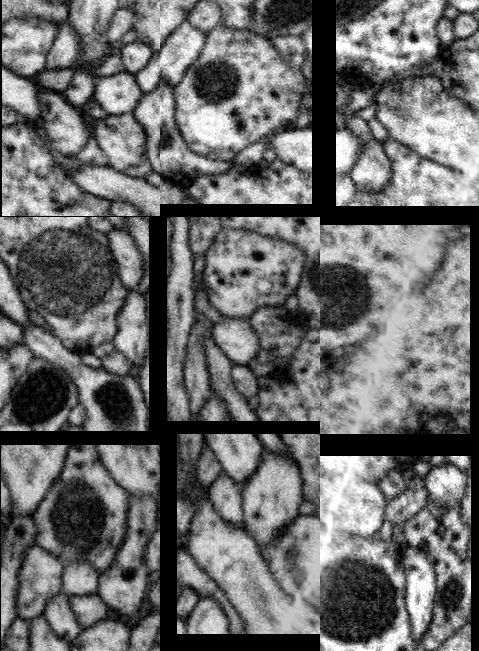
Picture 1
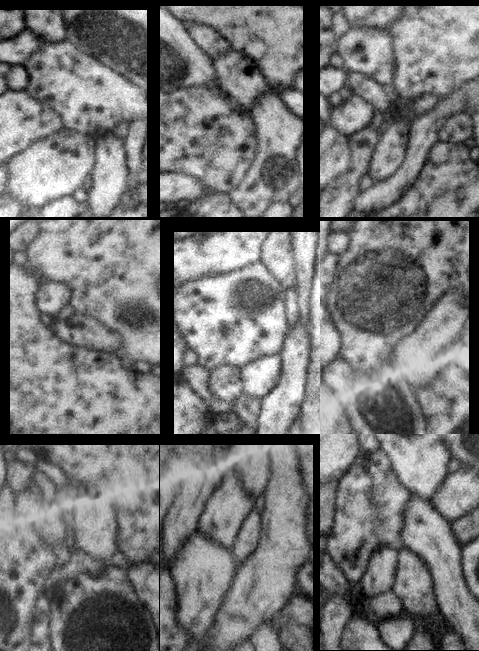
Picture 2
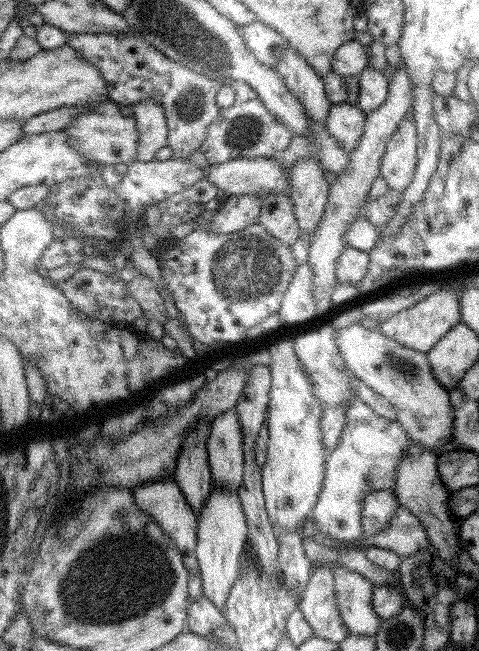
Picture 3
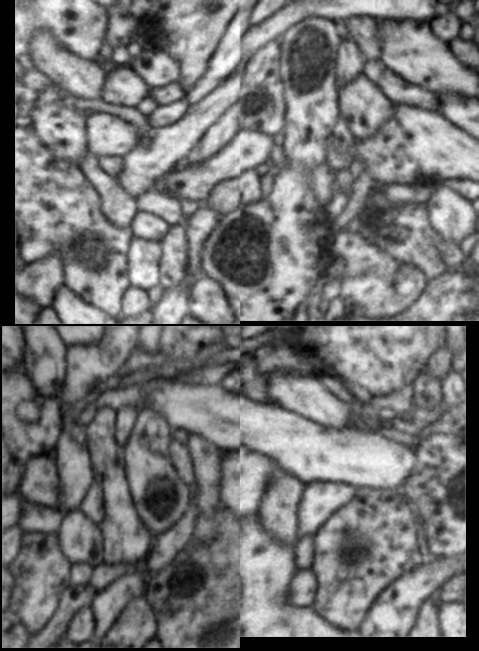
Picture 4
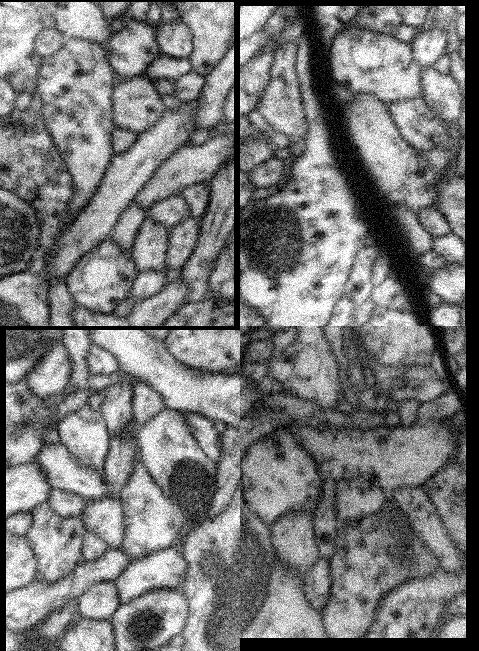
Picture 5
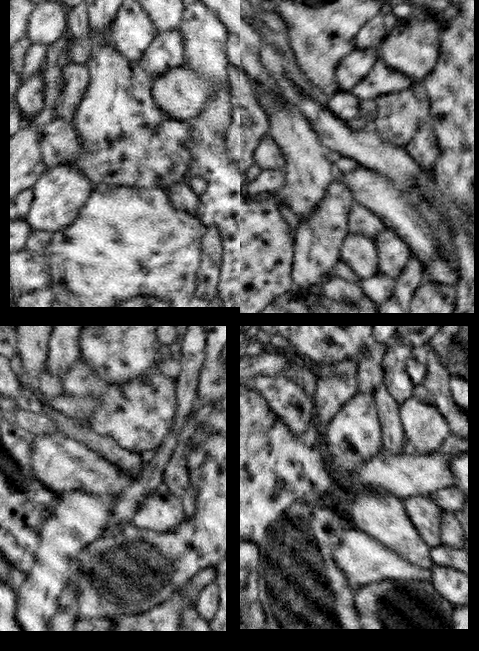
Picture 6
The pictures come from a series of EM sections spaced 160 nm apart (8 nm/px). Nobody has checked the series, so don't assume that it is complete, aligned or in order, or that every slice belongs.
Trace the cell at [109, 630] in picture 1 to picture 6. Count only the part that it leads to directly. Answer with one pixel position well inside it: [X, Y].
[368, 559]

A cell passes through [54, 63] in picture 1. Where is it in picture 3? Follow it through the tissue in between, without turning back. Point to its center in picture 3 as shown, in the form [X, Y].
[386, 18]

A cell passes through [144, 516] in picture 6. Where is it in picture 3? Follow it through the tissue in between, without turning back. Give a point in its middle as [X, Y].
[167, 502]

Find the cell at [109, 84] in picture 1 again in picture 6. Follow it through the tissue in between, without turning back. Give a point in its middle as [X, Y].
[413, 45]

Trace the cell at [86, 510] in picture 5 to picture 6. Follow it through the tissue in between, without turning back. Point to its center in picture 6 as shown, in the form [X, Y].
[424, 512]

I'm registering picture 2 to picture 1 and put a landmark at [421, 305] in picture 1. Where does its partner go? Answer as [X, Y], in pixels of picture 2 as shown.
[52, 350]

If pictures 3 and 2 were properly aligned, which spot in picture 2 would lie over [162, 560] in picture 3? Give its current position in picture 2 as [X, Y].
[135, 623]

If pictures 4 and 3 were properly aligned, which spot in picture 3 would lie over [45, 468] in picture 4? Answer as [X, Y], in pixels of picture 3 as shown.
[445, 463]

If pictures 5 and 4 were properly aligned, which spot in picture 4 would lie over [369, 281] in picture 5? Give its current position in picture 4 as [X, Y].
[334, 287]

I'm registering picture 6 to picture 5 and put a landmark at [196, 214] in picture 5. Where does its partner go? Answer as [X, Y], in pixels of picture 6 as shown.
[343, 230]

